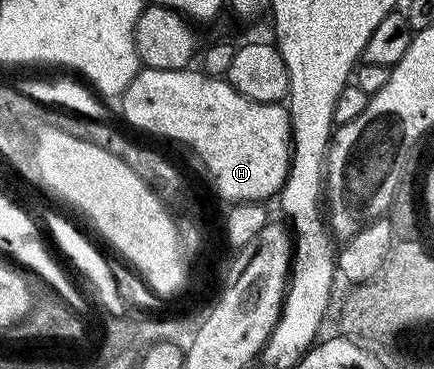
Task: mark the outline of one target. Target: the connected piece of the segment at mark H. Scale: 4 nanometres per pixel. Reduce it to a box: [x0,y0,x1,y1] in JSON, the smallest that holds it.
[119,67,293,202]

